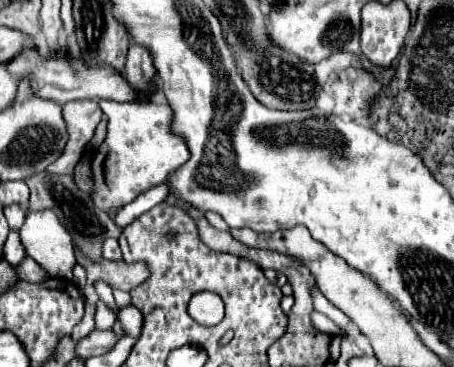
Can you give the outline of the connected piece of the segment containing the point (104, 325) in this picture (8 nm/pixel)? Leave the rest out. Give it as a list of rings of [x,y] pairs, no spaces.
[[[97,302],[97,312],[95,312],[95,328],[99,330],[109,330],[115,322],[115,314],[103,304],[103,302]]]

